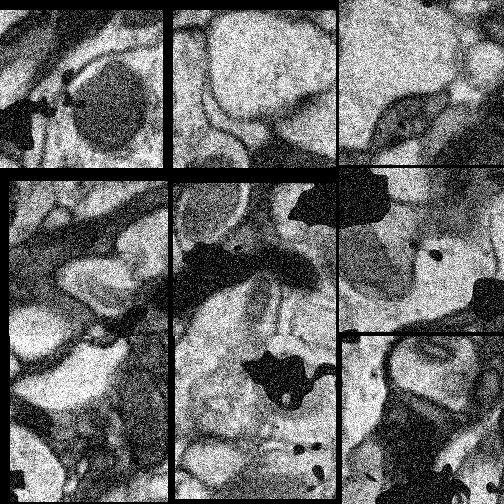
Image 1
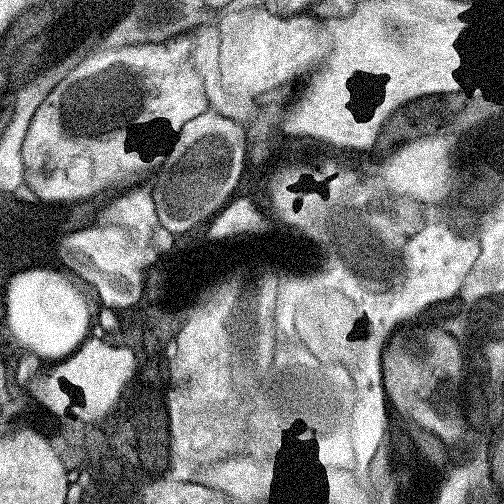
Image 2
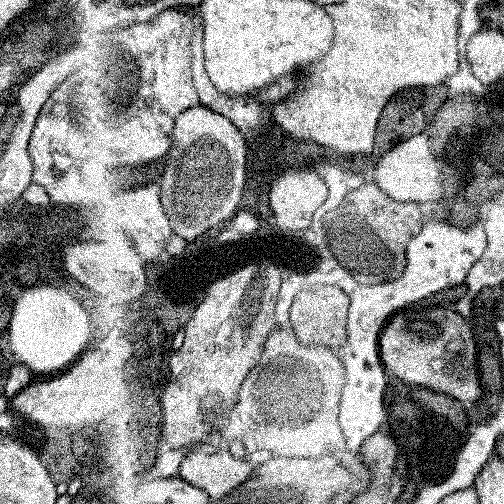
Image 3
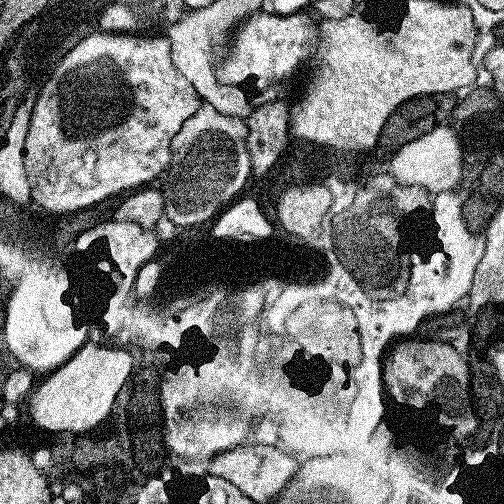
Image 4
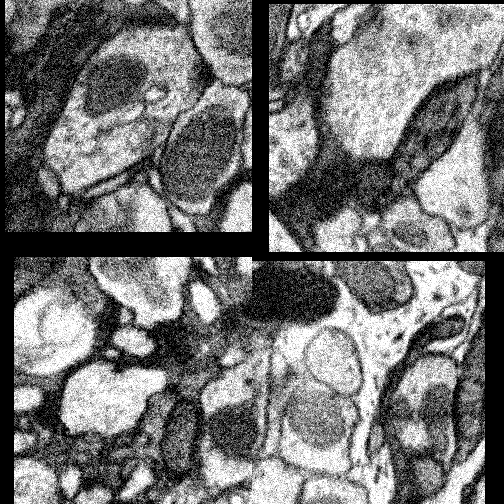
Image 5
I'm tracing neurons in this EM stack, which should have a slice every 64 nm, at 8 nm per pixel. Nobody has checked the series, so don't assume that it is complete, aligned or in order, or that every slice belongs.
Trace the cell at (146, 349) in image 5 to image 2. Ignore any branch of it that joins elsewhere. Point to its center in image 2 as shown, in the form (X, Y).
(108, 320)

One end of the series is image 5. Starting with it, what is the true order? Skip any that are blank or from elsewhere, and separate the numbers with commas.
5, 4, 2, 3, 1

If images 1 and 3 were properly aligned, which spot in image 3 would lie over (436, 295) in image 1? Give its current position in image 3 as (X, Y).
(423, 274)

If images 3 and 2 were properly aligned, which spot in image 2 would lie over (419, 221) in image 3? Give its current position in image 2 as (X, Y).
(413, 222)

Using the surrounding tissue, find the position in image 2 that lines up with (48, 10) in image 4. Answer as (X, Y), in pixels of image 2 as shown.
(54, 26)

